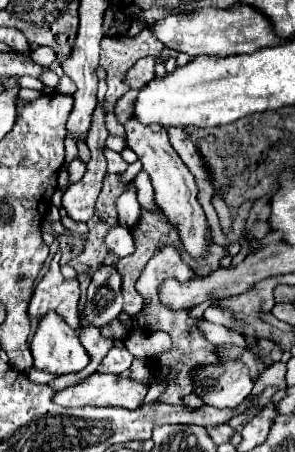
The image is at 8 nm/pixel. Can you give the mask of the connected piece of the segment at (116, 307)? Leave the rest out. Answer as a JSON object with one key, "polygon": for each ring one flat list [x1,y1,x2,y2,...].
{"polygon":[[100,267,92,275,92,283,86,291,84,317,80,323,94,327,106,327,122,311,122,291,120,291,120,273,114,267]]}

